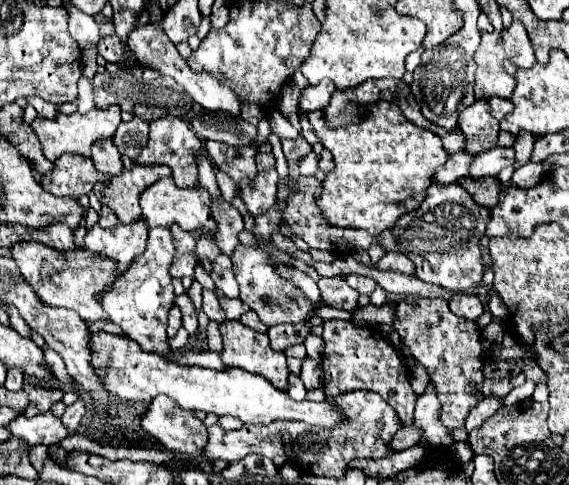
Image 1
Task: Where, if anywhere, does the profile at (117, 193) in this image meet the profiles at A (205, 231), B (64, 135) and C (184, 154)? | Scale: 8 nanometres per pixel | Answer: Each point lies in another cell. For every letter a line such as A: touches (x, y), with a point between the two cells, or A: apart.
A: touches (146, 189)
B: apart
C: touches (156, 164)

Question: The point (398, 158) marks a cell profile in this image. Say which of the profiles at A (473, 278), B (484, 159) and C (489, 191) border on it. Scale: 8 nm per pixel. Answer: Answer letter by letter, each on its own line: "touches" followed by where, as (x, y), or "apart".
A: touches (414, 209)
B: apart
C: apart

